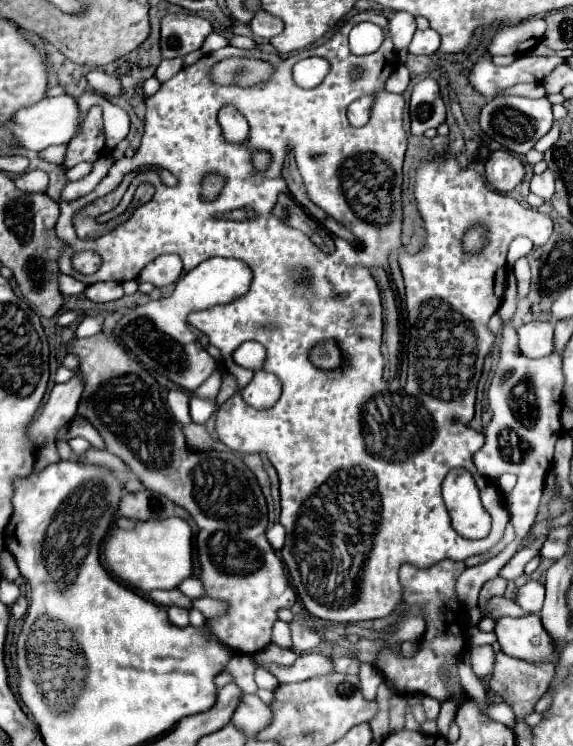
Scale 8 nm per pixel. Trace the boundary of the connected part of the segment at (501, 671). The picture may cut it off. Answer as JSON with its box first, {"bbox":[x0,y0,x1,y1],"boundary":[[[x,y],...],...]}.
{"bbox":[488,653,554,719],"boundary":[[[498,653],[488,687],[494,695],[502,697],[502,701],[512,707],[518,719],[522,719],[534,711],[536,701],[546,693],[552,677],[554,677],[554,665],[532,665],[530,661],[520,661],[520,659],[508,657],[506,653]]]}

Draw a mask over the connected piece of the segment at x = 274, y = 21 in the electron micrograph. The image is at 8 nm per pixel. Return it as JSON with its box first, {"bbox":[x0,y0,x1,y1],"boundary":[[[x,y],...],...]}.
{"bbox":[252,10,284,39],"boundary":[[[260,10],[258,13],[264,14],[263,17],[252,21],[252,31],[254,31],[254,35],[271,39],[272,37],[276,37],[276,35],[282,33],[284,24],[281,19],[265,11]]]}

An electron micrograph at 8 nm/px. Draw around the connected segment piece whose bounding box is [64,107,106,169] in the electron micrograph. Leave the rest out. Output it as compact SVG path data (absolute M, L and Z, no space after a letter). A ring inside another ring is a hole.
M92 107L82 121L80 135L74 137L66 149L64 167L70 169L82 161L96 161L104 151L104 147L106 147L106 135L102 123L102 109Z

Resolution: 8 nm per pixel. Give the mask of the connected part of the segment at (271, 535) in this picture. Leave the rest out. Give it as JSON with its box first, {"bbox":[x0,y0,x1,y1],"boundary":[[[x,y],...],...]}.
{"bbox":[266,523,284,551],"boundary":[[[276,523],[274,527],[270,527],[266,531],[266,539],[268,539],[268,543],[272,545],[274,551],[280,551],[282,545],[284,545],[284,527],[280,523]]]}

